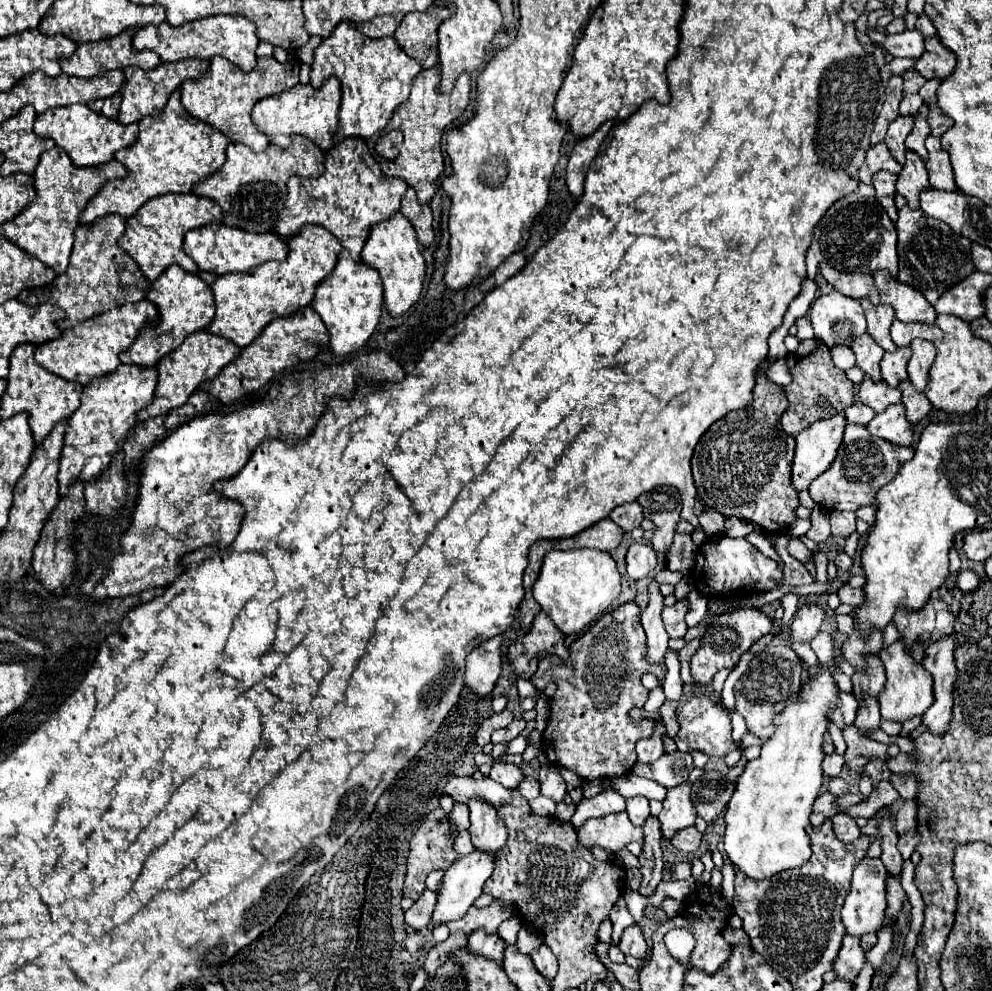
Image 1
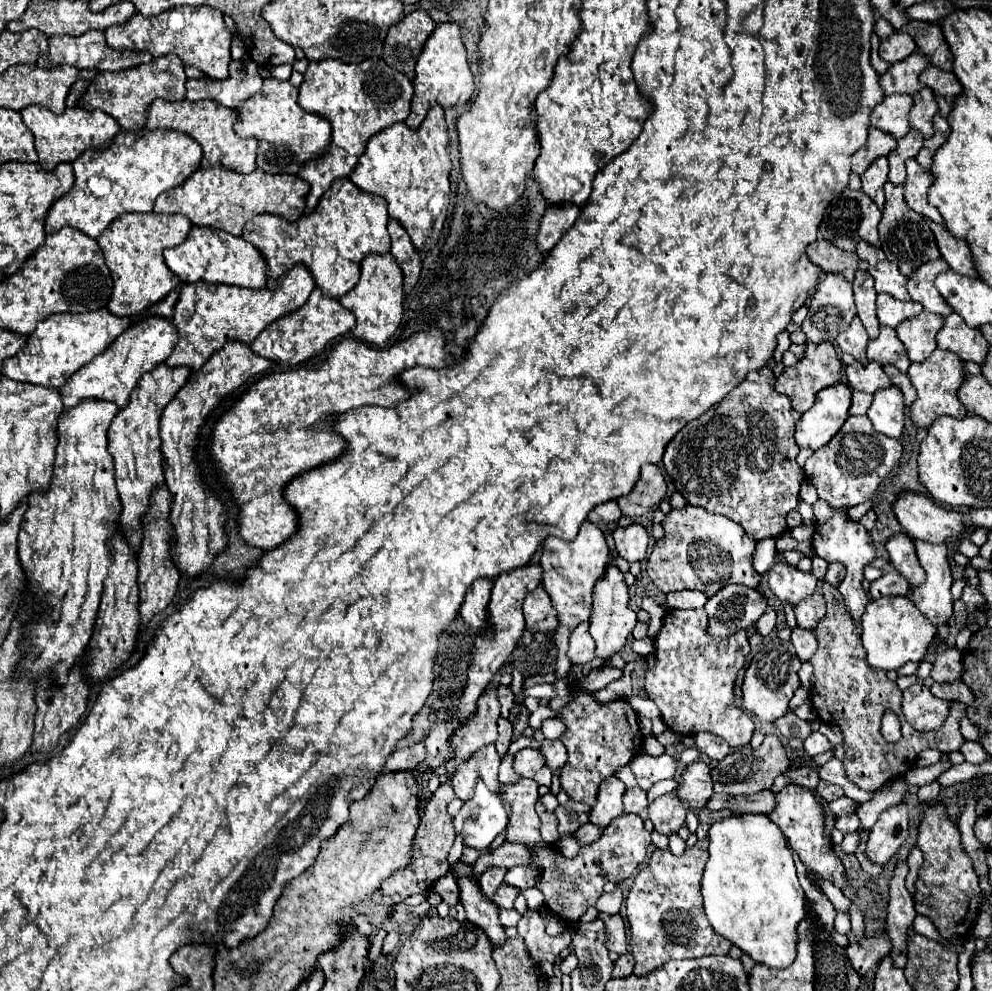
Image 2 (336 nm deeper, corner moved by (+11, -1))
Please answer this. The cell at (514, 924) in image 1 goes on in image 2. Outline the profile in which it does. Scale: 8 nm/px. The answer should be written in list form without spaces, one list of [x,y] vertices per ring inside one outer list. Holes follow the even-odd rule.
[[[499,909],[499,919],[501,919],[503,927],[515,927],[521,919],[521,913],[515,909]]]

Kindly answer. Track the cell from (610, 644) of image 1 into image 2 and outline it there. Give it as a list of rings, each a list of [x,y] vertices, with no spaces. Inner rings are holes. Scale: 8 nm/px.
[[[581,693],[565,709],[559,711],[559,719],[567,725],[561,741],[567,747],[569,759],[561,769],[561,789],[579,803],[595,805],[597,791],[603,779],[615,775],[615,771],[627,765],[641,749],[643,735],[639,731],[637,715],[623,699],[599,705],[591,693]]]

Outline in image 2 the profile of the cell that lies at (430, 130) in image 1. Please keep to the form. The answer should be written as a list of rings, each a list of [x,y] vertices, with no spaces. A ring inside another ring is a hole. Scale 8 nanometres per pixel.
[[[431,107],[429,115],[417,131],[409,129],[405,123],[395,123],[393,127],[373,135],[349,179],[361,191],[387,199],[389,217],[405,227],[413,247],[419,253],[427,253],[439,241],[448,215],[450,172],[449,133],[443,119],[443,109]],[[438,222],[439,227],[433,231],[433,223],[437,225]]]

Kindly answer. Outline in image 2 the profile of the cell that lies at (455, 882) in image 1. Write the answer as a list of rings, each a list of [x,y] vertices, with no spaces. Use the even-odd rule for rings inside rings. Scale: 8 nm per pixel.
[[[477,779],[473,799],[463,803],[453,823],[455,833],[463,837],[465,845],[485,851],[485,847],[489,847],[489,843],[505,829],[507,815],[499,795],[491,793],[487,785]]]

